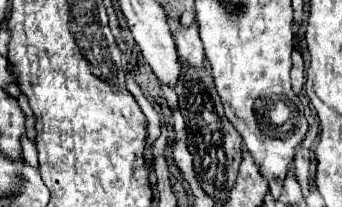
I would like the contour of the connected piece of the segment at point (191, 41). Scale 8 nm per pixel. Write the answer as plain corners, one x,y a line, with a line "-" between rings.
179,21
173,25
173,37
177,43
177,53
181,59
185,59
191,67
203,69
203,43
199,39
199,29
197,25
183,27

